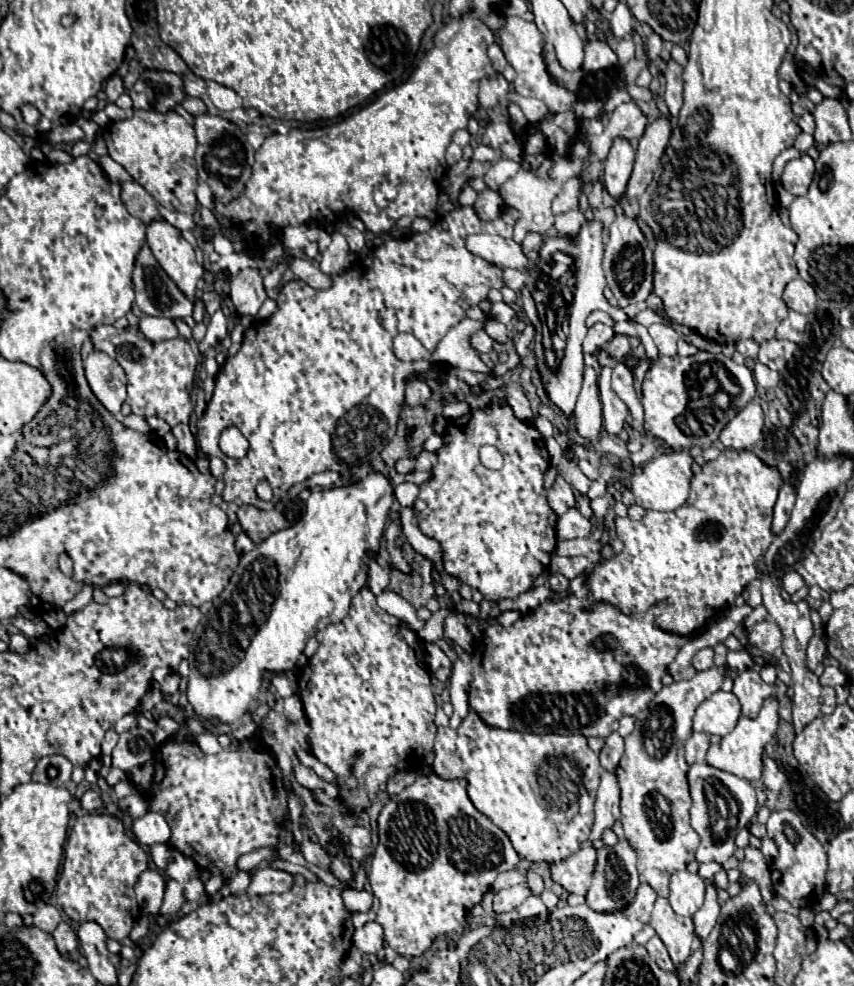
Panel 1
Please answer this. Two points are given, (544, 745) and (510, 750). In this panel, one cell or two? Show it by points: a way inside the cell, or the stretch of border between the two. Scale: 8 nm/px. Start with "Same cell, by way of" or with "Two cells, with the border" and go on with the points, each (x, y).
Same cell, by way of (526, 762)

